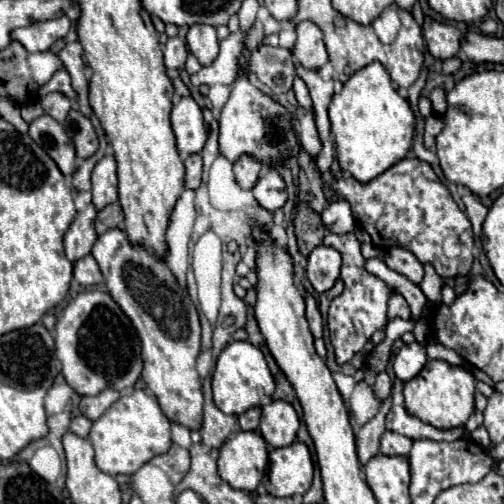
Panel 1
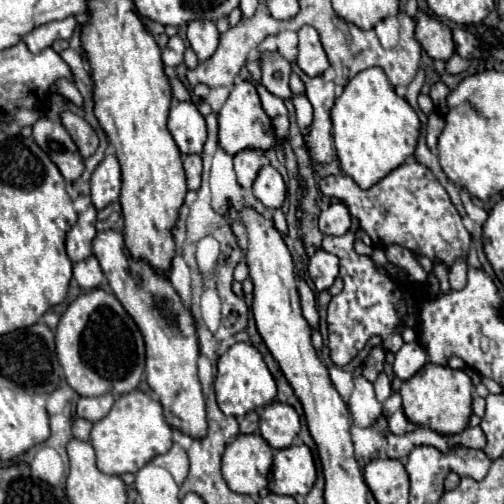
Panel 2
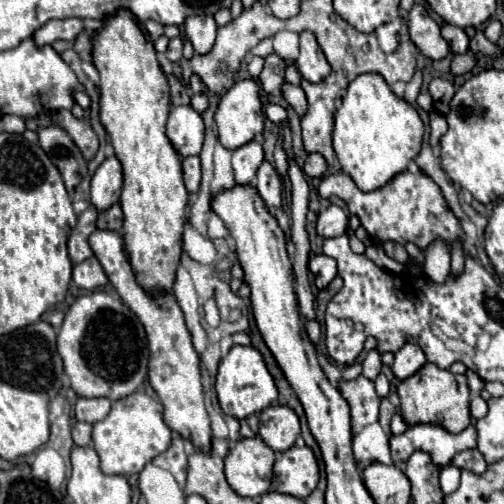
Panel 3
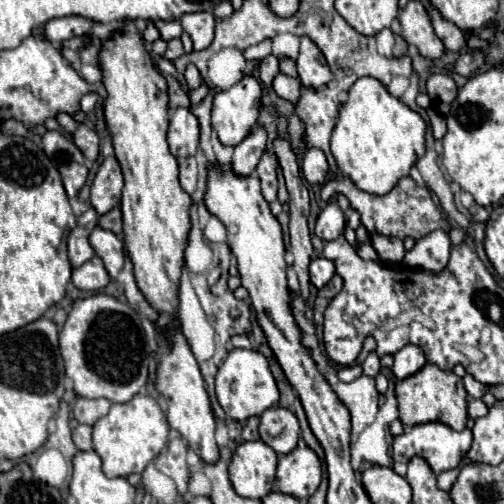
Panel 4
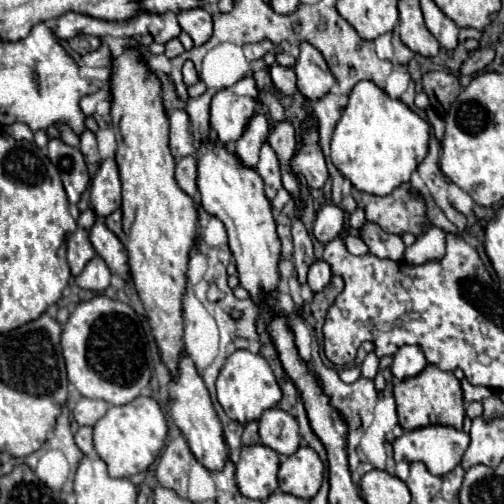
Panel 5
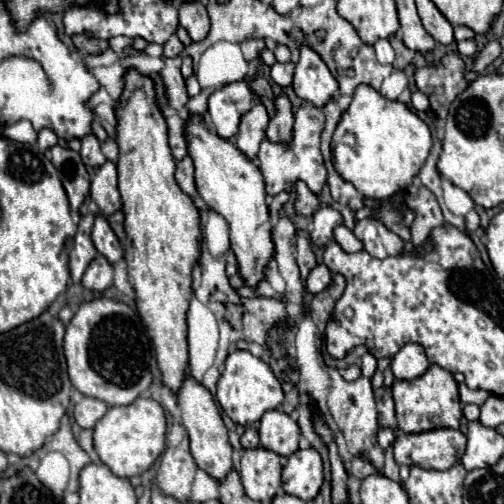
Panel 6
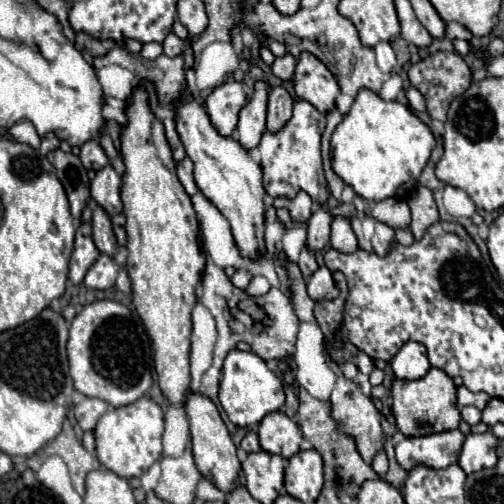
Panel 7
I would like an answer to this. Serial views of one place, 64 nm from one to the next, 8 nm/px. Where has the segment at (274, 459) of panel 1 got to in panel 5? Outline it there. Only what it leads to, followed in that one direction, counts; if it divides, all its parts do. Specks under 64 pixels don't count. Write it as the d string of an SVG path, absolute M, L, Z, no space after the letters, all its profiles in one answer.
M300 446L292 456L282 458L280 464L280 490L294 494L302 500L310 500L320 490L324 476L324 464L316 450L310 446Z

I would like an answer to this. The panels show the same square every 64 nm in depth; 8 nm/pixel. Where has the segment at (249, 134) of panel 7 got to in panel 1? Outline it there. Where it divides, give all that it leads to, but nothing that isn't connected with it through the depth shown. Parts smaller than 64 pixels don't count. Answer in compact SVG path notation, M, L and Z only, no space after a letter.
M240 156L240 158L234 162L236 182L238 182L242 188L246 188L246 190L250 190L250 188L256 184L256 180L258 180L258 176L260 176L260 170L262 170L262 164L260 164L256 158L252 158L252 156Z

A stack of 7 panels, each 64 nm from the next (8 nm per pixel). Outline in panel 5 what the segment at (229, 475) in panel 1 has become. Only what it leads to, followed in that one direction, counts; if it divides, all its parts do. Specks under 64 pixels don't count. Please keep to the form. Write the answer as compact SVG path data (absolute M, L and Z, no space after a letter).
M244 446L236 464L236 482L246 498L266 502L278 490L278 454L264 446Z

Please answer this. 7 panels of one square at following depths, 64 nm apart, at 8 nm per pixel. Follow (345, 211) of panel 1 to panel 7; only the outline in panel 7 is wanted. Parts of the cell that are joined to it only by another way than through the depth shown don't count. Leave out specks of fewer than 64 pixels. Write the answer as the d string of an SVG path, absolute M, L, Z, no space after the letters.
M316 208L314 214L308 220L308 238L306 238L306 248L310 252L318 252L322 250L328 240L330 240L330 224L332 224L332 216L328 214L328 210L324 208Z

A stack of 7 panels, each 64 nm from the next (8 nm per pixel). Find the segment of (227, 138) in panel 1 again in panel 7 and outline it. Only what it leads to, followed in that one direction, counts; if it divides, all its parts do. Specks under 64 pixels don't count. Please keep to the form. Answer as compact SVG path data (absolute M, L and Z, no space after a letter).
M228 80L222 86L214 88L204 102L214 128L222 136L232 136L238 124L238 112L242 110L244 104L246 104L244 86L242 82L236 80Z

